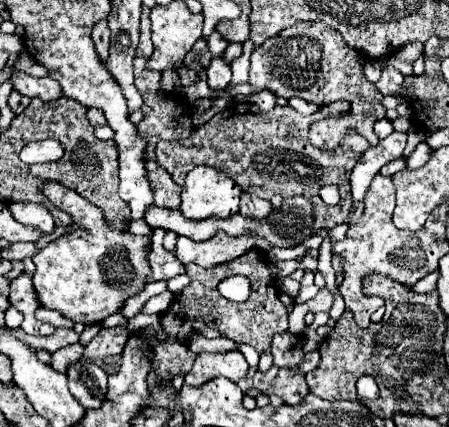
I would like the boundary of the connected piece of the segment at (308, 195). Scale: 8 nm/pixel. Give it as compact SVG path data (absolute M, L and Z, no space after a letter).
M250 101L242 103L230 103L224 111L214 115L208 123L194 129L188 139L174 139L174 141L158 141L156 145L156 161L160 167L164 167L172 179L180 185L184 185L184 179L188 171L196 165L208 165L212 169L218 169L226 175L230 175L246 193L254 193L262 199L268 199L272 195L282 197L304 197L312 203L316 217L312 225L312 233L320 233L322 229L330 231L332 227L340 225L348 217L348 199L340 199L338 205L326 205L318 191L322 185L342 185L346 183L346 189L340 191L342 197L348 197L348 179L354 169L354 165L360 161L362 153L370 149L370 143L352 133L348 135L346 143L338 147L336 151L324 151L316 149L308 143L309 130L312 123L324 119L324 115L338 115L342 111L348 111L348 101L336 101L330 105L320 105L320 109L312 115L302 115L290 105L276 105L272 111L260 111L258 105Z

